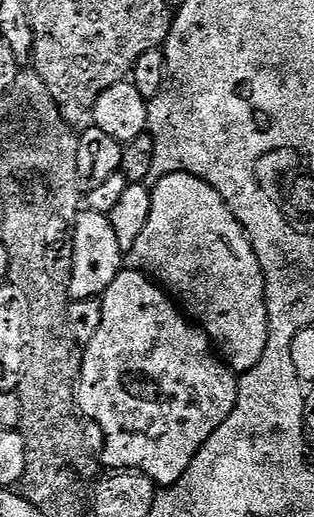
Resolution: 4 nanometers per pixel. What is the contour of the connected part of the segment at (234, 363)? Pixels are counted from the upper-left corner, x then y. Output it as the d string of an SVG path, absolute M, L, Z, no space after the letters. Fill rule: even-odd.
M189 173L167 175L152 186L151 192L151 219L147 219L143 235L135 239L135 247L127 254L128 268L141 270L164 286L174 298L182 297L189 301L183 305L184 312L200 326L234 374L253 369L259 359L263 359L263 351L267 347L269 316L265 306L265 276L261 273L259 259L245 228L235 219L219 191Z

